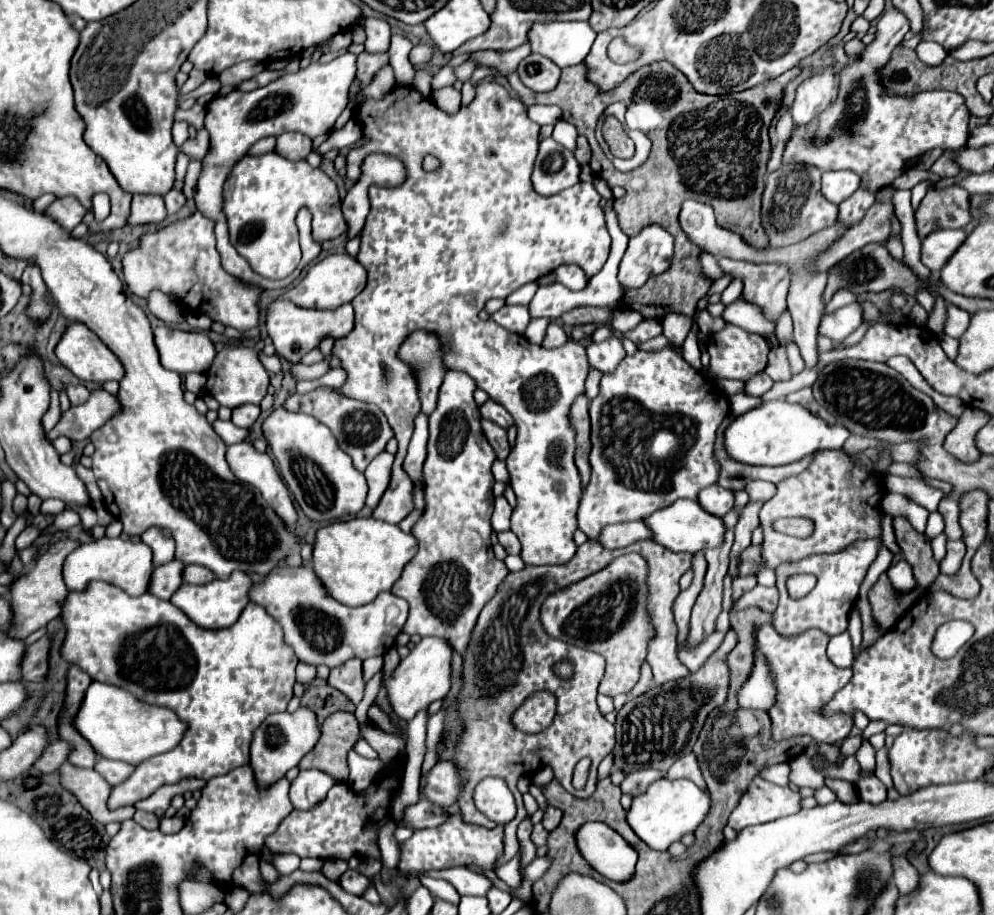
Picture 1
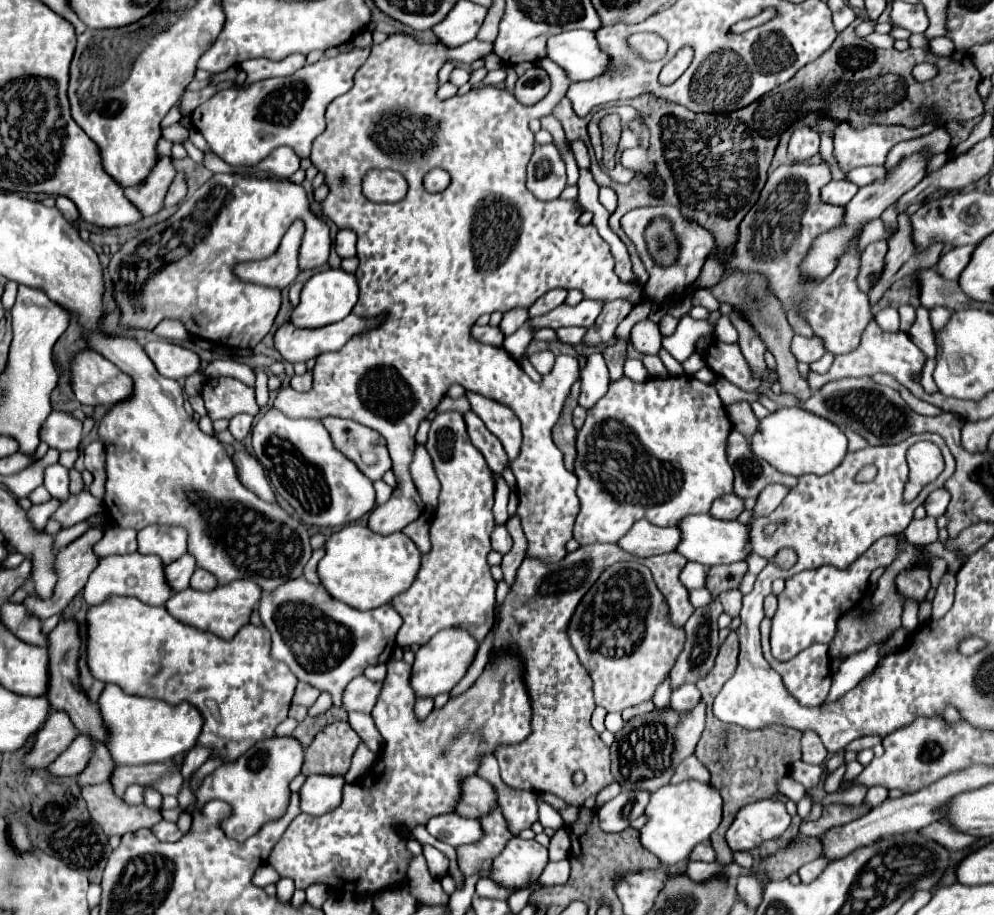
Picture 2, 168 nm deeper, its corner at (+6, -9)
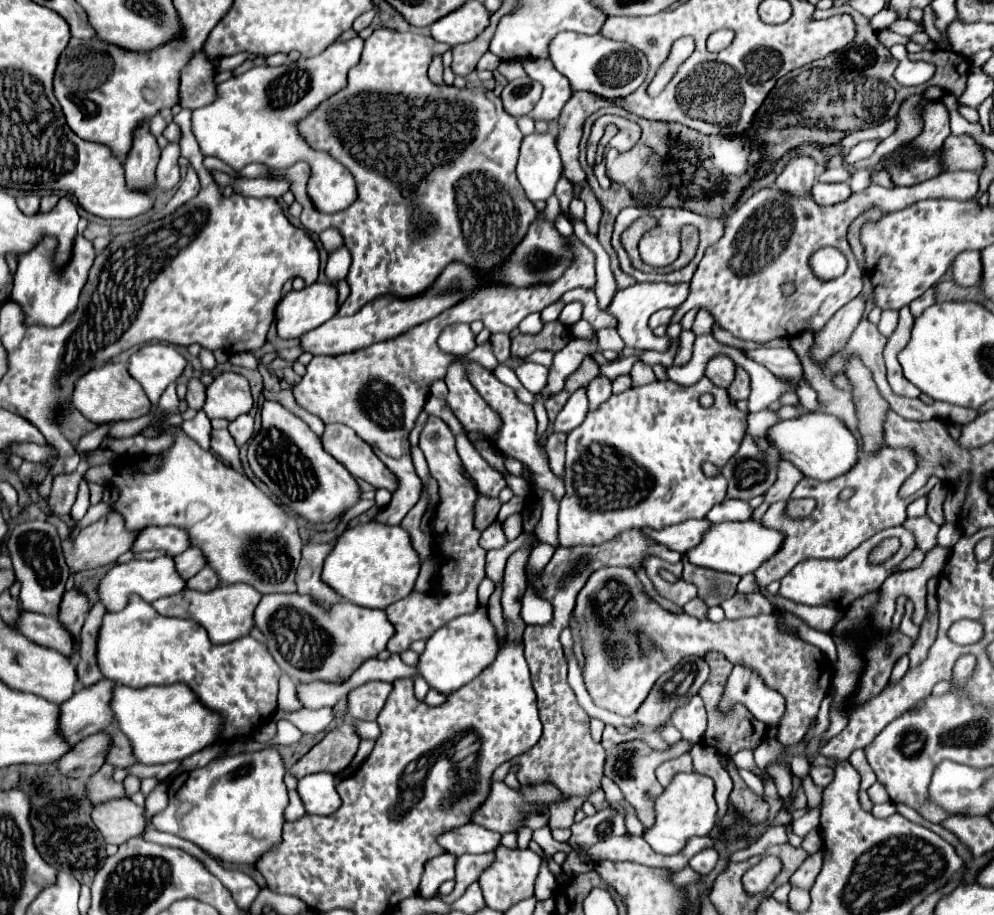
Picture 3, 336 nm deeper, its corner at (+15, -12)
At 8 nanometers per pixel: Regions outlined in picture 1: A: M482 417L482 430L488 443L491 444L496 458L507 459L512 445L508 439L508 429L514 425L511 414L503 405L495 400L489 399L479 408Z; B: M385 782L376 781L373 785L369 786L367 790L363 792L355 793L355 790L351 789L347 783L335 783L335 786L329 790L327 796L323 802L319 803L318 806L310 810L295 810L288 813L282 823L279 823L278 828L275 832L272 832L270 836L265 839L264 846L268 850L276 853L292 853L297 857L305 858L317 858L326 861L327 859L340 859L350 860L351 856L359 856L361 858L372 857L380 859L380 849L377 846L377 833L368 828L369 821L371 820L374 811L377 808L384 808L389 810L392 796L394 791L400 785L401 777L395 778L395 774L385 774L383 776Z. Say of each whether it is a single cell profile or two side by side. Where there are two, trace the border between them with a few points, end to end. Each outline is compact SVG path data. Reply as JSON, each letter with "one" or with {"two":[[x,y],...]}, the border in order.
{"A":{"two":[[482,419],[487,419],[507,429]]},"B":"one"}

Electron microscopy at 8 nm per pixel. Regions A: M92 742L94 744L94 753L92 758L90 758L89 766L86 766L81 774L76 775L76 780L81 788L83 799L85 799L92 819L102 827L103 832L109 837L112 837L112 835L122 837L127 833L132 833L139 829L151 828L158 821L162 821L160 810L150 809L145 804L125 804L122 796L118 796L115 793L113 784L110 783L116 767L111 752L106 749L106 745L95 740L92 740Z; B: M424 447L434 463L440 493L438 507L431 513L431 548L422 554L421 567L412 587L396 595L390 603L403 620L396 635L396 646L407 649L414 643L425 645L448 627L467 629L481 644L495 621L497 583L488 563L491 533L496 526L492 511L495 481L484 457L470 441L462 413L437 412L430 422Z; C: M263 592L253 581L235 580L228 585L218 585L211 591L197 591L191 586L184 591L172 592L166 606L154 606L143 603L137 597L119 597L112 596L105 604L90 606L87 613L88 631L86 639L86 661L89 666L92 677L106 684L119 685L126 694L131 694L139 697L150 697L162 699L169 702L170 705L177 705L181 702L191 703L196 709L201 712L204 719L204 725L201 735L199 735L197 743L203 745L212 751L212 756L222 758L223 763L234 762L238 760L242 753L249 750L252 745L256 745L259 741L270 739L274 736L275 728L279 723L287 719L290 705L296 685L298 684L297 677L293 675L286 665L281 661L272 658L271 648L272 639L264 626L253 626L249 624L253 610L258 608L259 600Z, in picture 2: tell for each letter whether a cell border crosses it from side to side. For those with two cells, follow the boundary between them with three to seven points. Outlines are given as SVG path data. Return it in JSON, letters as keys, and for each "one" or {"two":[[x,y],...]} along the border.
{"A":{"two":[[109,782],[89,784],[81,788]]},"B":"one","C":{"two":[[166,606],[165,608],[177,619],[225,639],[231,638],[248,624]]}}

